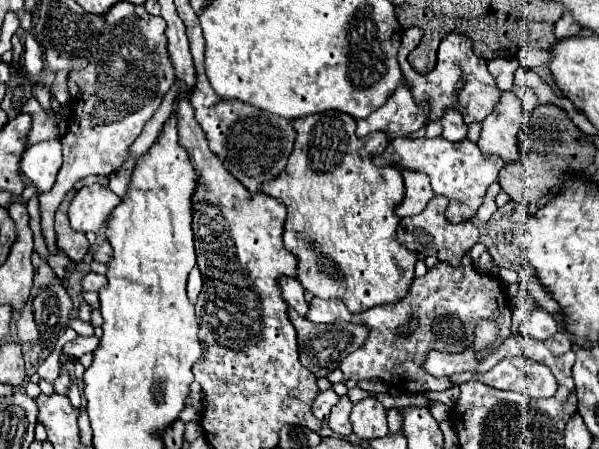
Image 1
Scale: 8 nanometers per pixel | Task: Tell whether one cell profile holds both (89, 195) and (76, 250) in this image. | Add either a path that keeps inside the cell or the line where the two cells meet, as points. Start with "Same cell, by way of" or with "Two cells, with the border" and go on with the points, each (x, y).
Two cells, with the border (77, 192), (68, 210), (69, 223), (75, 231), (83, 232), (86, 235)

